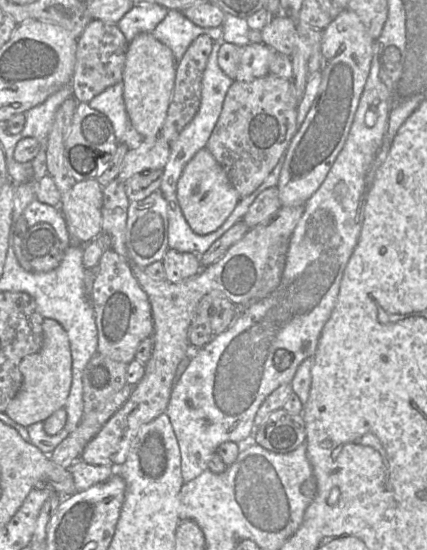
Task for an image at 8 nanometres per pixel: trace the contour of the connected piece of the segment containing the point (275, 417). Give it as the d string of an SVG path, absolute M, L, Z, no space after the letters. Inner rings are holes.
M278 409L254 429L252 442L274 453L288 453L306 441L306 428L301 414Z

